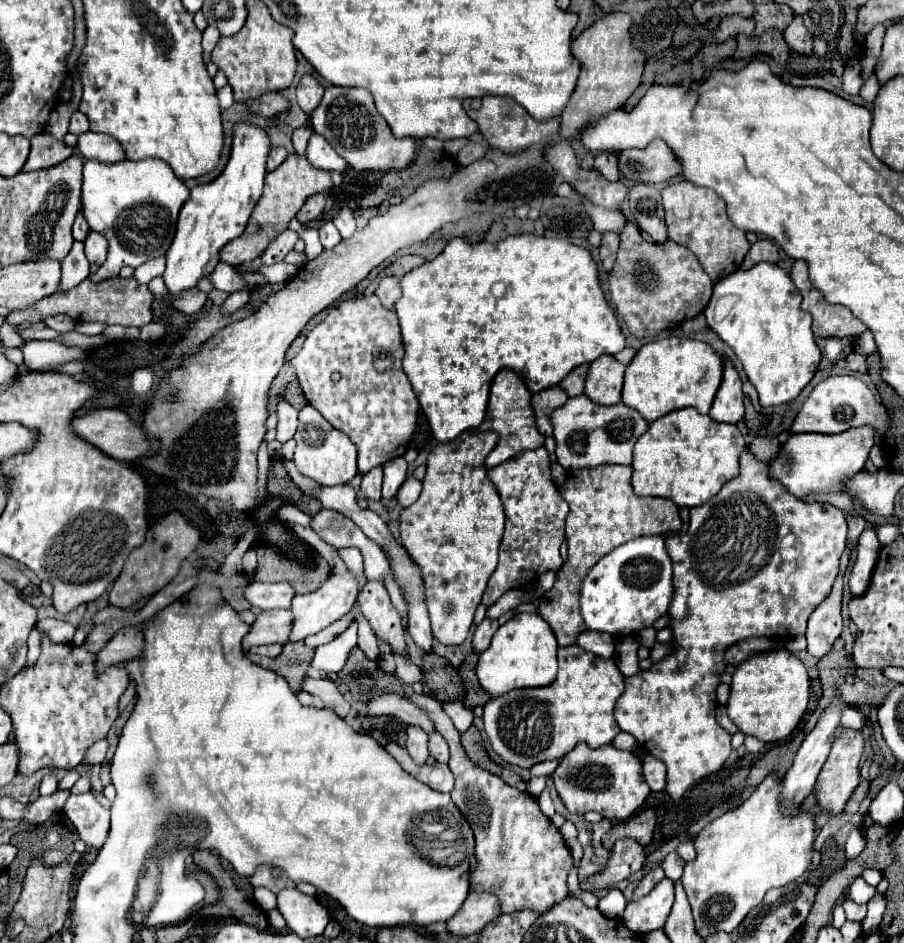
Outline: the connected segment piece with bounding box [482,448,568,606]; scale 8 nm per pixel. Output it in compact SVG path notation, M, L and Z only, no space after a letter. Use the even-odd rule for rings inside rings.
M544 448L528 450L504 464L490 468L488 478L502 498L506 512L506 530L500 544L498 568L490 576L482 596L484 606L492 606L504 592L522 588L524 584L534 582L540 574L548 570L556 572L562 566L560 544L564 540L564 520L568 516L568 504L552 482L550 456Z

